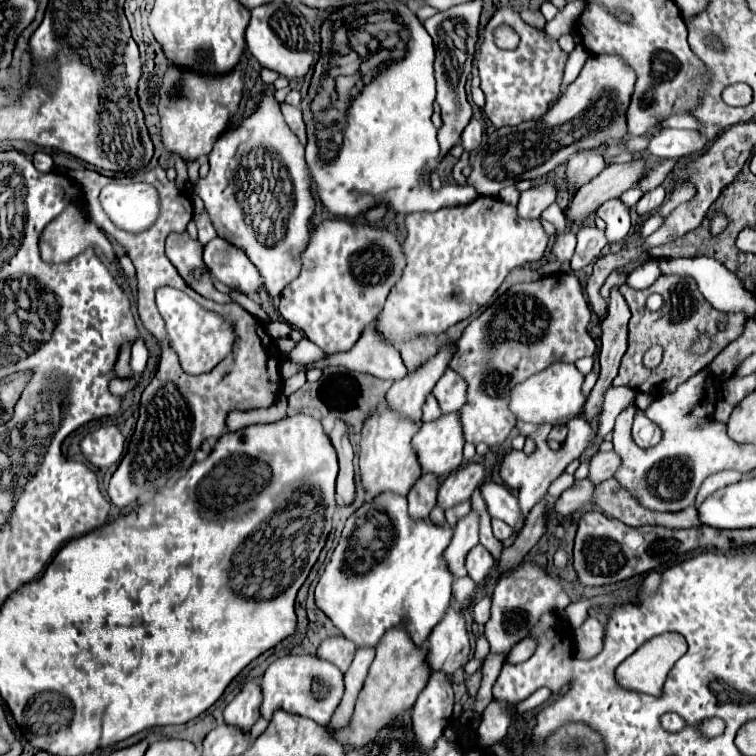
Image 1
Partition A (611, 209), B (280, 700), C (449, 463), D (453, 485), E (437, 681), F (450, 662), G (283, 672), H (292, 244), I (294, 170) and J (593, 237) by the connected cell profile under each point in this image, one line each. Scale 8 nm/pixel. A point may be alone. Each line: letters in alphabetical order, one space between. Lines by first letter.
A
B G
C
D
E
F
H I
J

